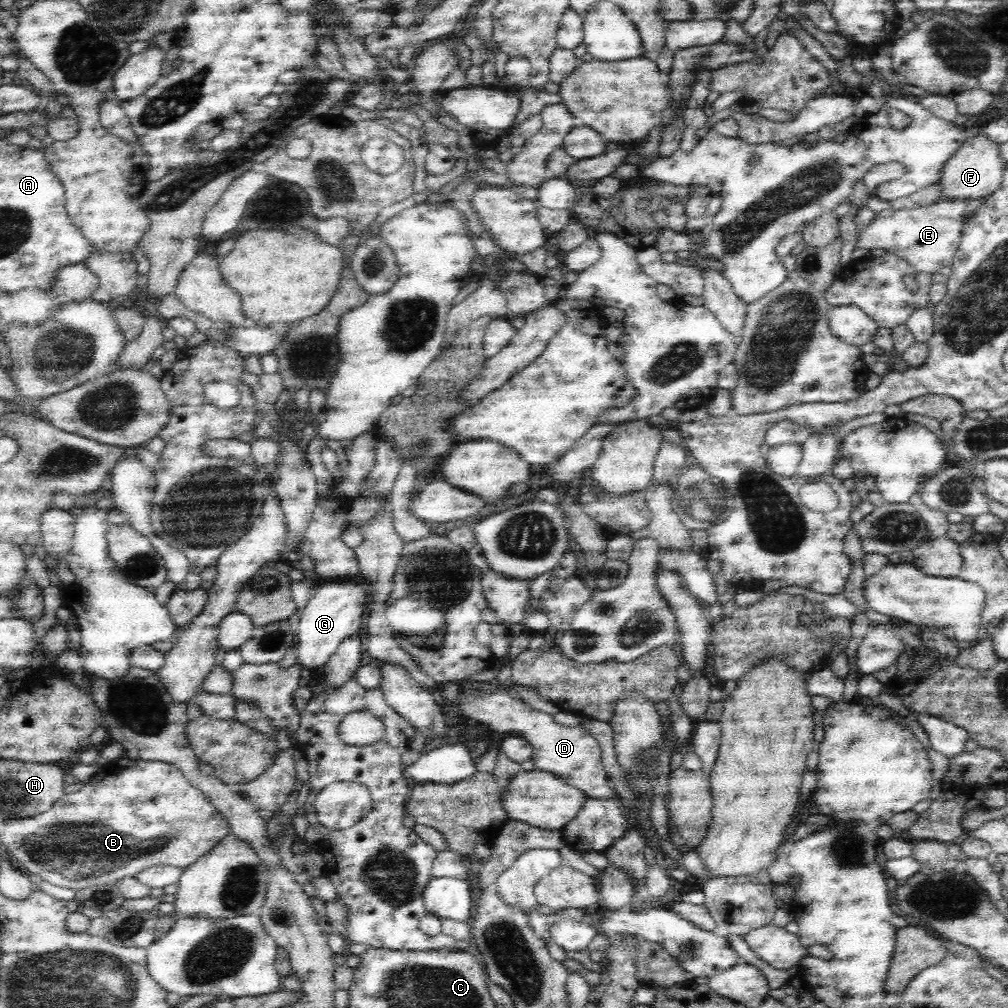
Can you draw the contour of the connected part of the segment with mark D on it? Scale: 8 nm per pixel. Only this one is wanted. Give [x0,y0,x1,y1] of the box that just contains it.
[457,689,618,799]

